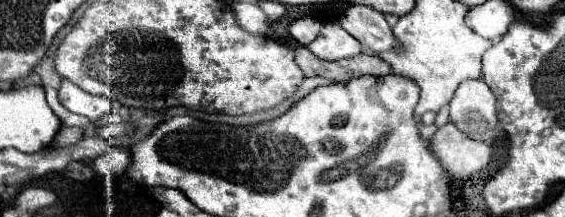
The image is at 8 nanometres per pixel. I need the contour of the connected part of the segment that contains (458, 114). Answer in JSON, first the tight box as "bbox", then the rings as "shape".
{"bbox":[450,80,498,140],"shape":[[[480,80],[462,82],[450,102],[452,122],[472,140],[492,140],[498,124],[496,96]]]}

